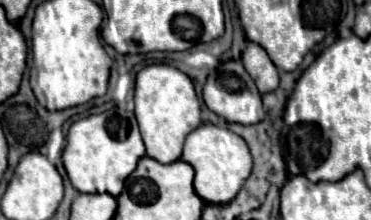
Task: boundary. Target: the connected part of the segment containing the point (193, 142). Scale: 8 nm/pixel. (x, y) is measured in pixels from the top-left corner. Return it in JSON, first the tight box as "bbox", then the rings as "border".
{"bbox":[183,123,251,203],"border":[[[203,123],[195,131],[191,131],[185,139],[183,147],[183,161],[187,161],[195,169],[195,193],[205,201],[205,203],[229,203],[235,199],[239,189],[243,187],[245,179],[251,173],[251,153],[247,149],[247,143],[231,133],[227,127],[221,125],[207,125]]]}

